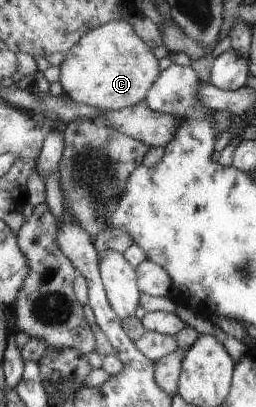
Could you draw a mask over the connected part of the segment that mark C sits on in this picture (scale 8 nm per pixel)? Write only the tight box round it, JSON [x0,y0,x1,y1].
[58,20,158,112]

